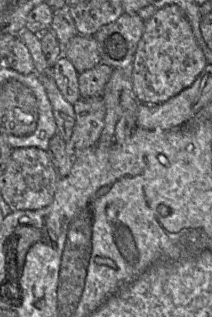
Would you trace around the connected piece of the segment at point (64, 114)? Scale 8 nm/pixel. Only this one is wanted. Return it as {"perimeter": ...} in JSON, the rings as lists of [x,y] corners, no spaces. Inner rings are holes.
{"perimeter":[[[39,73],[36,74],[43,84],[51,102],[53,115],[57,125],[57,134],[59,134],[62,139],[67,142],[71,138],[76,122],[74,107],[63,97],[52,76]]]}

